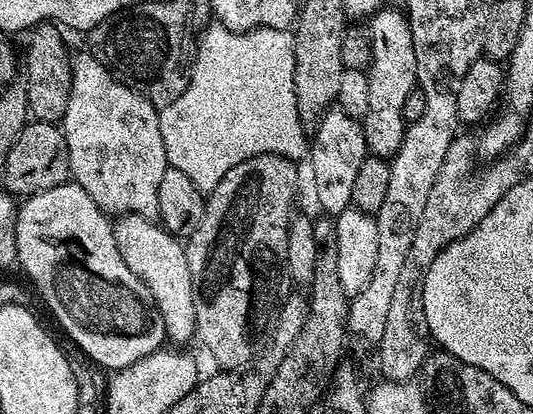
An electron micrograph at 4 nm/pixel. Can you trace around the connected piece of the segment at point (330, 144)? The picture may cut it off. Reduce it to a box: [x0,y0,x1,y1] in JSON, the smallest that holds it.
[308,110,368,214]

